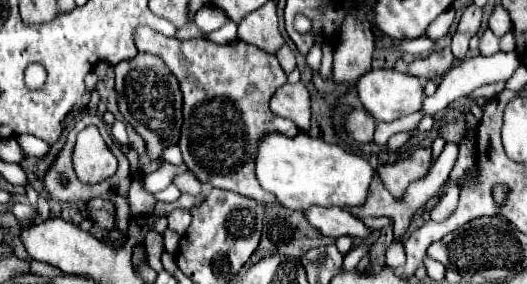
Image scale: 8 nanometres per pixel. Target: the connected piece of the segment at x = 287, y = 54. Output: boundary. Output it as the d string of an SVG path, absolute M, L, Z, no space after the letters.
M283 46L283 48L277 52L277 58L279 58L281 68L283 68L287 74L295 70L295 54L293 54L293 50L291 50L289 46Z

